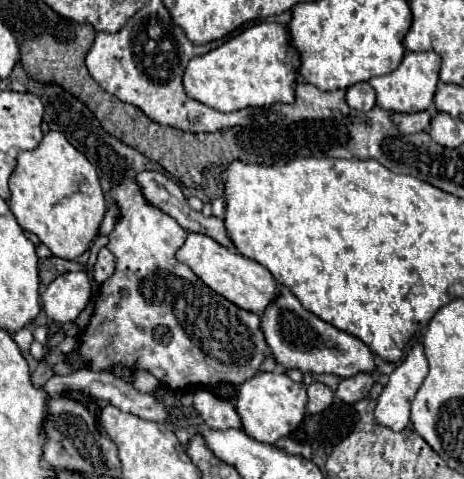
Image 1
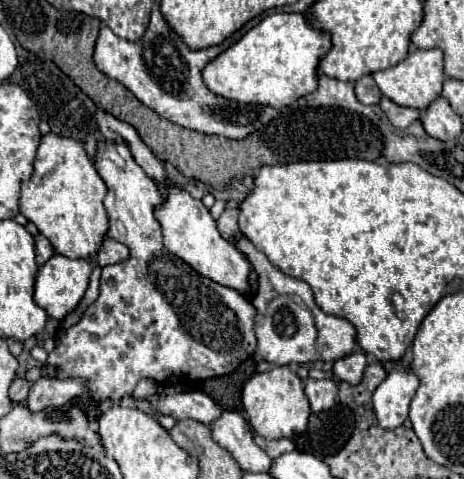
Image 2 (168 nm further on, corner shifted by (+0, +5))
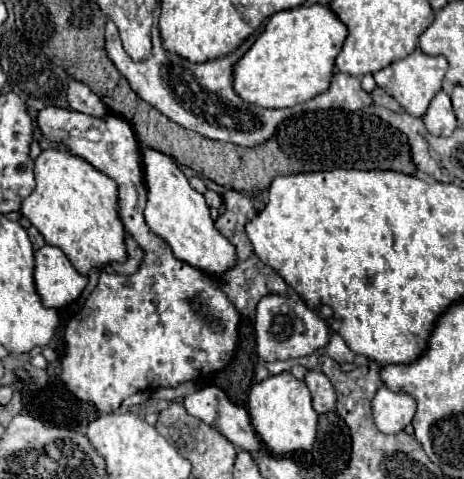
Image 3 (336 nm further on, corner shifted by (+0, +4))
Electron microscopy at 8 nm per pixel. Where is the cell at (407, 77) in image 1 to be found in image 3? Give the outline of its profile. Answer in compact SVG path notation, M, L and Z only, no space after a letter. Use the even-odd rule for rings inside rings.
M414 50L410 56L378 70L374 74L374 80L378 88L382 88L386 94L390 94L408 114L422 116L430 104L430 100L442 90L444 74L448 70L448 60L444 56L428 56L422 50Z

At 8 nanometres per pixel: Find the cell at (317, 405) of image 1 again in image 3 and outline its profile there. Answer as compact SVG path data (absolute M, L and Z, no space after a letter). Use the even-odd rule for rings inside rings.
M310 370L306 374L306 380L304 382L310 388L312 404L314 404L314 410L318 414L324 414L324 412L334 410L334 406L336 406L336 392L334 392L334 386L330 384L330 380L322 372Z

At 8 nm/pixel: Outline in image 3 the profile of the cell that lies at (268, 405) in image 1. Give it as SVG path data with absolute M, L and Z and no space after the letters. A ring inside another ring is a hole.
M290 372L268 376L266 380L254 384L248 396L248 414L258 438L272 454L310 450L314 444L318 414L312 408L310 390Z

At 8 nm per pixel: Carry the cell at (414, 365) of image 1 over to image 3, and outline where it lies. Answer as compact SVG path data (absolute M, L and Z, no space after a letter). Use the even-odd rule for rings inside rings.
M382 386L372 400L374 424L384 434L398 434L416 414L416 402L406 392L394 392Z

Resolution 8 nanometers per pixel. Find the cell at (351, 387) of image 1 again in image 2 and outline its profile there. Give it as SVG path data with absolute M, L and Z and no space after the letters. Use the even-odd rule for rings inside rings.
M356 347L350 355L334 361L334 375L340 381L348 381L348 383L356 385L362 379L364 367L366 367L366 355Z

